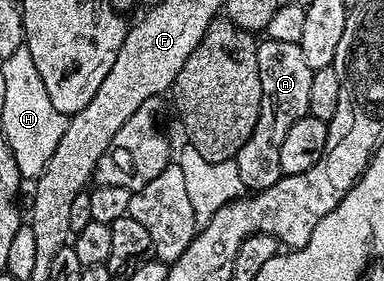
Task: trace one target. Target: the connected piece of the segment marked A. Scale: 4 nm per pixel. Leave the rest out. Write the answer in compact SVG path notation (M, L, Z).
M269 38L257 47L259 76L261 77L261 107L259 120L255 120L255 132L239 148L235 159L239 168L239 180L243 180L246 191L256 192L271 188L283 177L279 168L279 152L288 130L295 120L303 120L309 113L307 100L311 93L311 76L313 69L303 57L300 45L295 42L284 42Z

